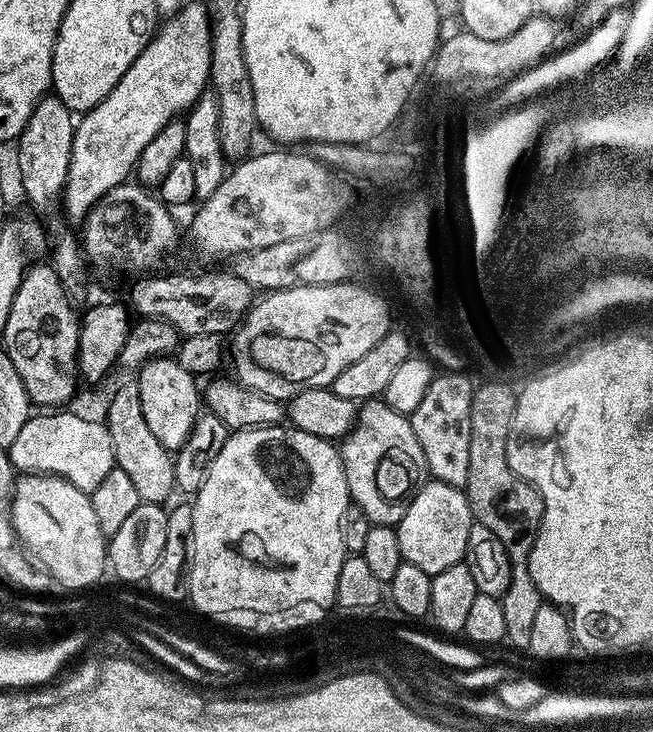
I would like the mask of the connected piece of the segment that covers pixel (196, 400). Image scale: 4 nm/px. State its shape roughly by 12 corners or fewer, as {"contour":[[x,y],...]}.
{"contour":[[179,359],[141,364],[134,383],[150,434],[176,453],[202,411]]}

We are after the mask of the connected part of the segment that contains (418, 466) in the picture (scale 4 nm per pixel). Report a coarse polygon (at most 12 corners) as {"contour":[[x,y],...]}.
{"contour":[[361,403],[339,453],[351,503],[399,524],[422,480],[411,419]]}

